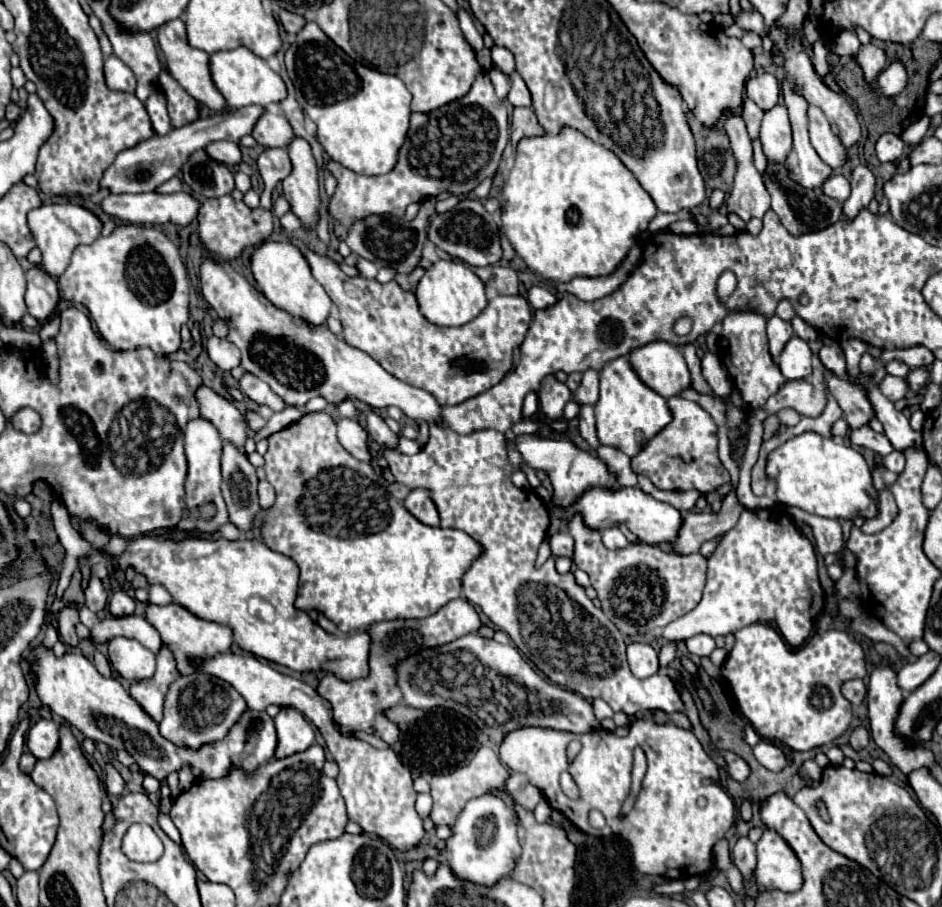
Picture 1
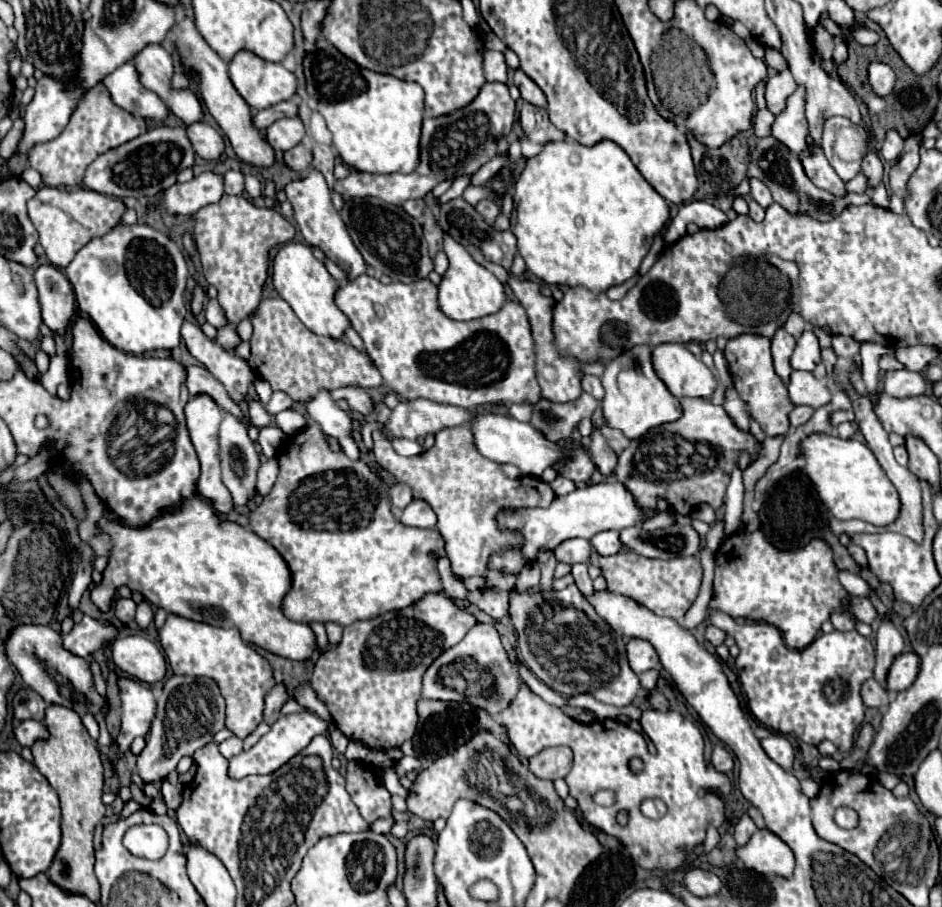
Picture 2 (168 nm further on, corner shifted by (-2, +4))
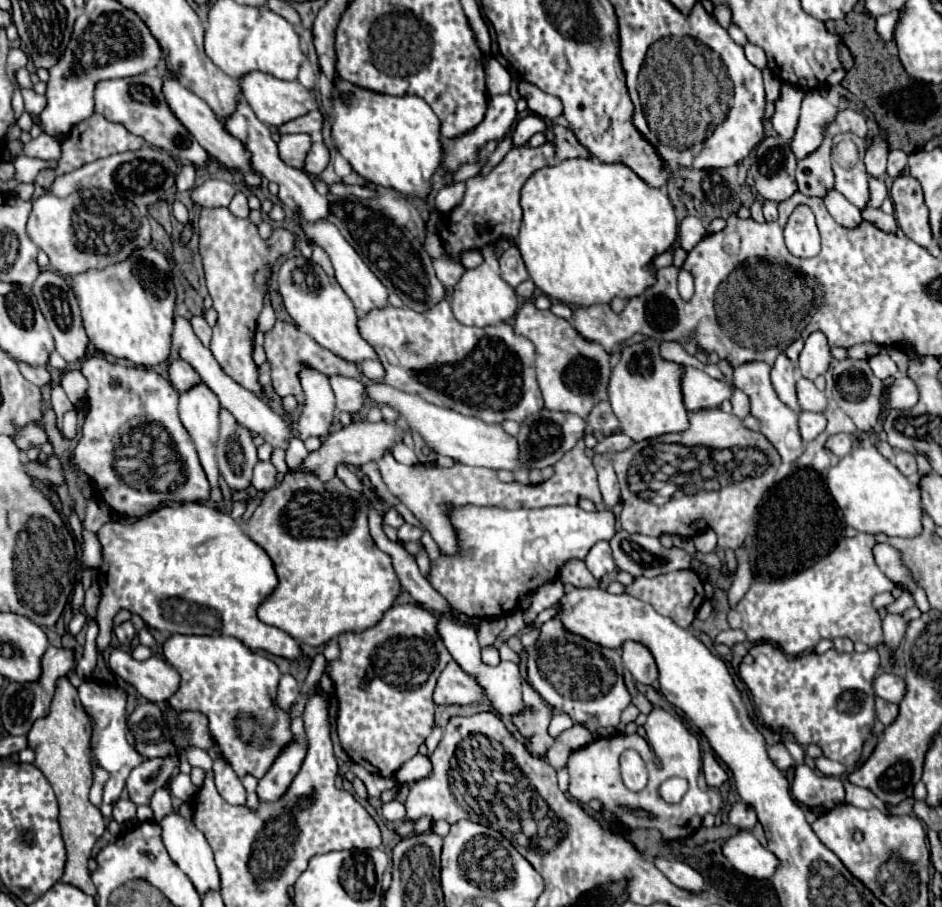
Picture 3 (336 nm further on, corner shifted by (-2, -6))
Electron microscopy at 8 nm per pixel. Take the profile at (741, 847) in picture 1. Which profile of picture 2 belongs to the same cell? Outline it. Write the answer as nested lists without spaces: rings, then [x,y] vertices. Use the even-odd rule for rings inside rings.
[[[743,813],[735,825],[735,841],[737,845],[745,845],[749,841],[749,837],[757,831],[755,823],[751,821],[751,817],[747,813]]]

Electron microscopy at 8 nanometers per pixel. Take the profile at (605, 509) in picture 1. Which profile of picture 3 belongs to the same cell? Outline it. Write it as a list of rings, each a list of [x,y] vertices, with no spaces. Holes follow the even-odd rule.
[[[465,505],[461,509],[451,511],[451,523],[457,529],[461,555],[459,557],[445,557],[441,555],[439,561],[431,563],[431,585],[445,597],[445,601],[471,617],[481,619],[495,619],[505,617],[509,611],[517,609],[517,599],[525,593],[533,593],[537,587],[557,579],[559,567],[577,557],[585,559],[587,551],[597,541],[611,541],[617,533],[617,519],[613,511],[583,511],[577,505],[559,505],[559,507],[543,507],[543,509],[499,509],[499,507],[475,507]]]

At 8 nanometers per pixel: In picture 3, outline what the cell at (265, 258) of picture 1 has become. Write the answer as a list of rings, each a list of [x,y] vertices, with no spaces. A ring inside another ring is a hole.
[[[295,255],[279,267],[277,281],[287,313],[291,315],[295,325],[311,335],[321,347],[351,363],[361,363],[363,359],[377,359],[373,347],[359,335],[355,307],[335,277],[329,277],[317,263],[311,263],[303,255]]]

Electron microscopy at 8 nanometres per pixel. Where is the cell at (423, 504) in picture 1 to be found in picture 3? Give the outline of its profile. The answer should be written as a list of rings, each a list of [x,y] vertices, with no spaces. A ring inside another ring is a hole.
[[[403,523],[397,531],[399,535],[399,541],[419,541],[423,537],[423,529],[415,527],[415,525],[409,525],[409,523]]]

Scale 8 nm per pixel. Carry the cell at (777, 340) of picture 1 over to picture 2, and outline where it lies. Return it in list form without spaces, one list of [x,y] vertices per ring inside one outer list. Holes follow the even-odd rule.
[[[781,327],[775,337],[771,339],[771,353],[773,353],[773,365],[775,365],[775,373],[781,377],[781,381],[787,385],[789,375],[791,375],[791,353],[795,349],[795,339]]]

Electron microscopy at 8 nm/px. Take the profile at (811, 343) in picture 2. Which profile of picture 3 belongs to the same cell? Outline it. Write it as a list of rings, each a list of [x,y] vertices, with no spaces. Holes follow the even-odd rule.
[[[811,333],[805,341],[805,347],[799,355],[799,371],[803,377],[807,379],[815,379],[817,375],[823,375],[829,367],[831,361],[831,353],[829,353],[829,345],[823,333]]]

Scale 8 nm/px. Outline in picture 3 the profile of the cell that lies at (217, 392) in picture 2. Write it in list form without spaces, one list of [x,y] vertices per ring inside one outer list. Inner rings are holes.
[[[177,359],[169,365],[169,379],[179,393],[185,393],[201,383],[197,371],[189,363],[185,363],[183,359]]]

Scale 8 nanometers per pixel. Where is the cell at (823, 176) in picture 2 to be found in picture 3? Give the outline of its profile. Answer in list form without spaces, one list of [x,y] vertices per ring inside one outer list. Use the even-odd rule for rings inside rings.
[[[829,189],[827,195],[823,197],[823,201],[825,201],[825,207],[829,209],[829,213],[833,215],[833,219],[839,225],[857,227],[863,221],[861,211],[851,201],[847,201],[837,189]]]

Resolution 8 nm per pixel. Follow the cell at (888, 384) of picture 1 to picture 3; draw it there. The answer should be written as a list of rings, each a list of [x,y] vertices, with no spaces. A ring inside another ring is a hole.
[[[897,377],[889,387],[889,407],[891,409],[911,409],[919,401],[919,389],[909,377]]]

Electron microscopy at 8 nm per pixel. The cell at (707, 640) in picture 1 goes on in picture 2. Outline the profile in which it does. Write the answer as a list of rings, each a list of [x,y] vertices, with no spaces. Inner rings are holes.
[[[709,625],[709,627],[707,627],[707,631],[705,631],[705,639],[707,639],[707,641],[711,641],[715,647],[717,647],[717,645],[721,645],[721,643],[725,641],[725,637],[727,637],[727,633],[723,633],[723,629],[713,627],[713,625]]]

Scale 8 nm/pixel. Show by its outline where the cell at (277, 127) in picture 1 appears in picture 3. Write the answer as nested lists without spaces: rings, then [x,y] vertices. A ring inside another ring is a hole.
[[[295,133],[295,135],[281,135],[279,139],[279,157],[291,165],[301,169],[303,167],[303,159],[311,147],[311,139],[305,133]]]

